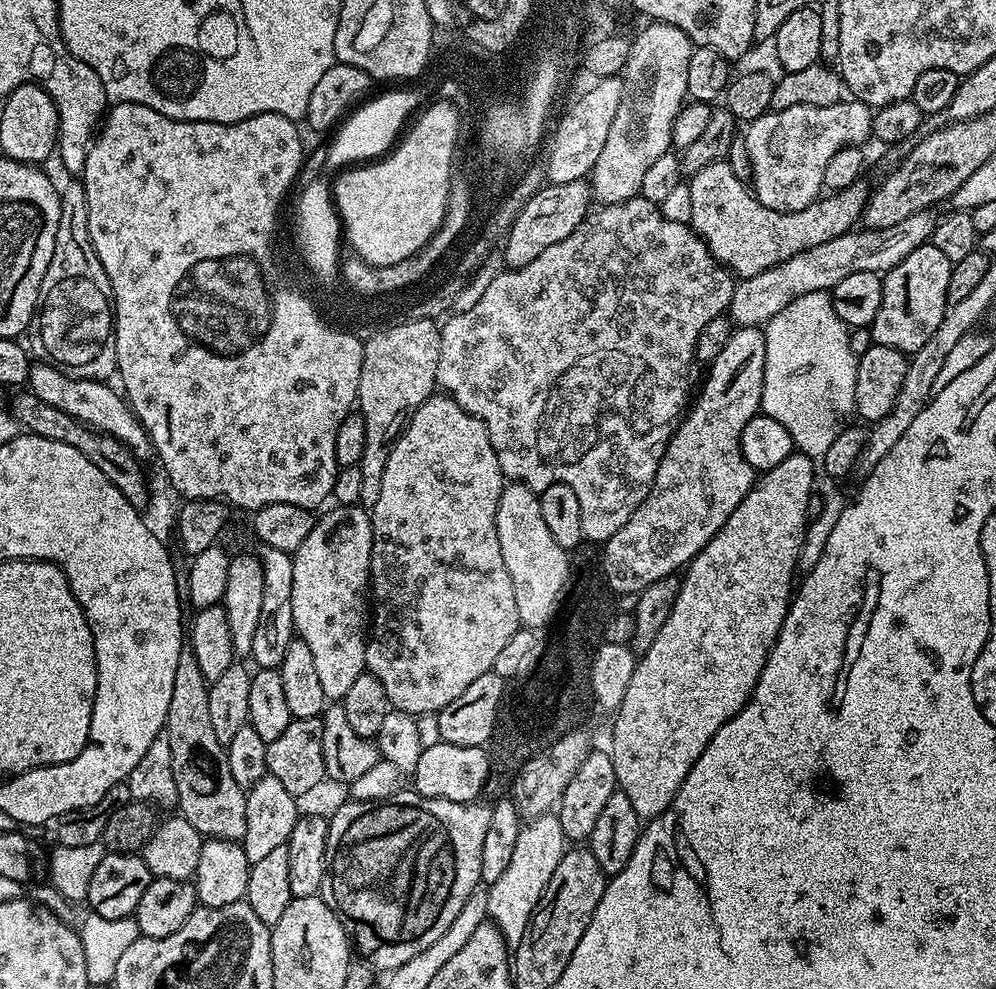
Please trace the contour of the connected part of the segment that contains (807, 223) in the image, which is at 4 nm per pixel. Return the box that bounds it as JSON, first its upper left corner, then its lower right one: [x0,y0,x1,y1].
[687,160,870,280]

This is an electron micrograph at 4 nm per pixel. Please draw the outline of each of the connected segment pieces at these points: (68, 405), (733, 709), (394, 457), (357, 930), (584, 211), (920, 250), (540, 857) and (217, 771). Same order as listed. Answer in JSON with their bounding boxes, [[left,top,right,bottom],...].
[[27,362,153,461],[610,450,814,821],[365,394,521,718],[328,794,490,970],[502,179,594,268],[872,243,954,354],[487,813,568,948],[163,647,247,842]]

